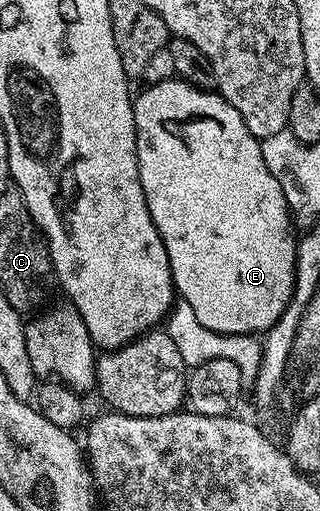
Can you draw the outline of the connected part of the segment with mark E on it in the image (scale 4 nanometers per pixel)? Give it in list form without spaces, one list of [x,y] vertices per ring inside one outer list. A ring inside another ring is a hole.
[[[179,79],[163,81],[157,85],[141,88],[141,90],[140,94],[138,92],[135,94],[132,103],[134,127],[136,128],[138,179],[142,183],[142,195],[146,199],[146,207],[150,211],[150,217],[154,219],[154,225],[158,227],[162,235],[162,243],[170,259],[175,292],[180,299],[190,303],[195,318],[202,323],[202,327],[208,327],[210,331],[225,334],[266,334],[272,325],[278,323],[279,317],[286,311],[287,304],[292,299],[295,287],[298,233],[295,233],[297,230],[294,228],[292,214],[288,212],[286,195],[278,179],[270,175],[270,167],[266,167],[266,159],[262,159],[261,138],[252,134],[250,127],[246,127],[242,115],[238,115],[238,111],[234,111],[234,107],[230,107],[228,100],[221,97],[219,92],[199,89]]]

